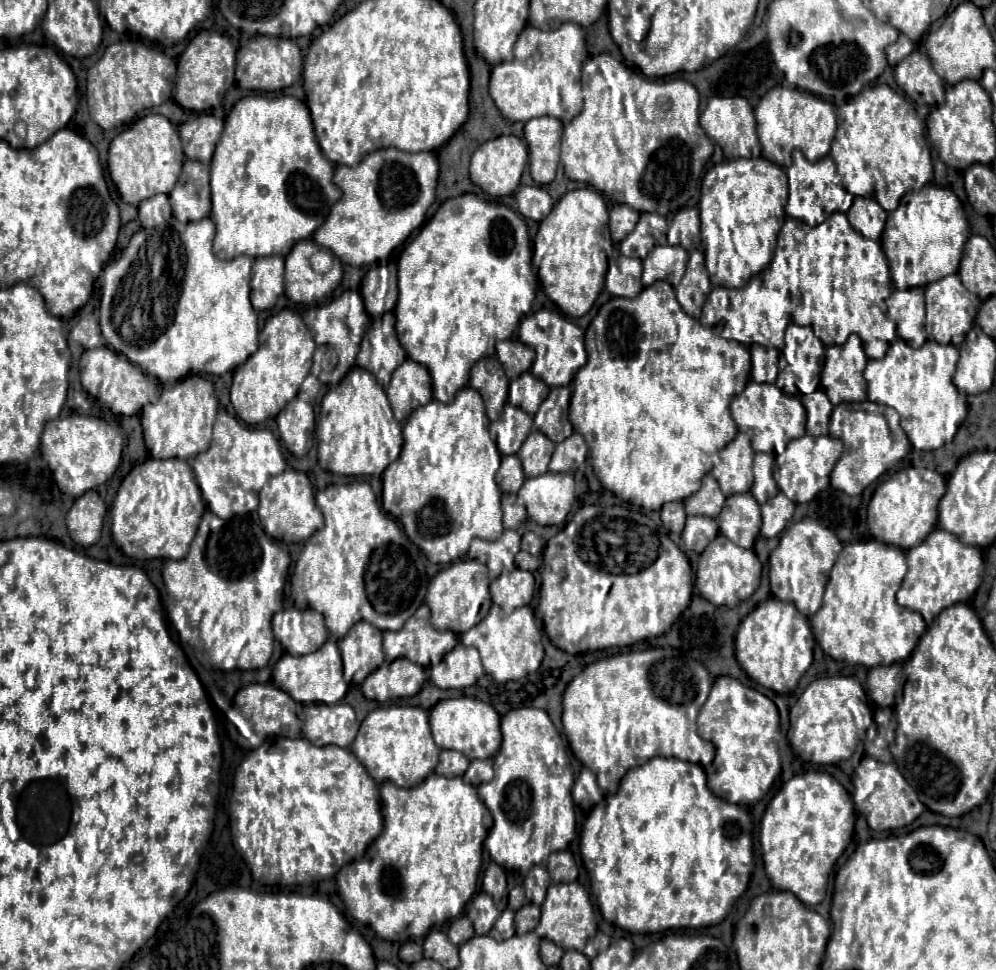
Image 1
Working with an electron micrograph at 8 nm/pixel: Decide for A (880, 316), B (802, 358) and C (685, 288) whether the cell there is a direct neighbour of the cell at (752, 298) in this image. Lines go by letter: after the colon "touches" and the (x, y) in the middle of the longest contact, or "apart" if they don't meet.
A: touches (777, 291)
B: touches (783, 337)
C: touches (704, 302)

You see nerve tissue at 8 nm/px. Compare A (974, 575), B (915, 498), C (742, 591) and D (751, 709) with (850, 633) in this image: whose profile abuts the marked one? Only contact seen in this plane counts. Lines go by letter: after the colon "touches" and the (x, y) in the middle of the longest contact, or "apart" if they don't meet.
A: touches (901, 583)
B: touches (890, 544)
C: apart
D: apart

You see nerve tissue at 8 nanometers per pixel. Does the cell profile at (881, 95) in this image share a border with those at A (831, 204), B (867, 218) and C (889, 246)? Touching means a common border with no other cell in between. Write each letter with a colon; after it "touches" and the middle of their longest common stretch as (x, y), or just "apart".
A: touches (840, 177)
B: touches (875, 201)
C: touches (906, 193)

